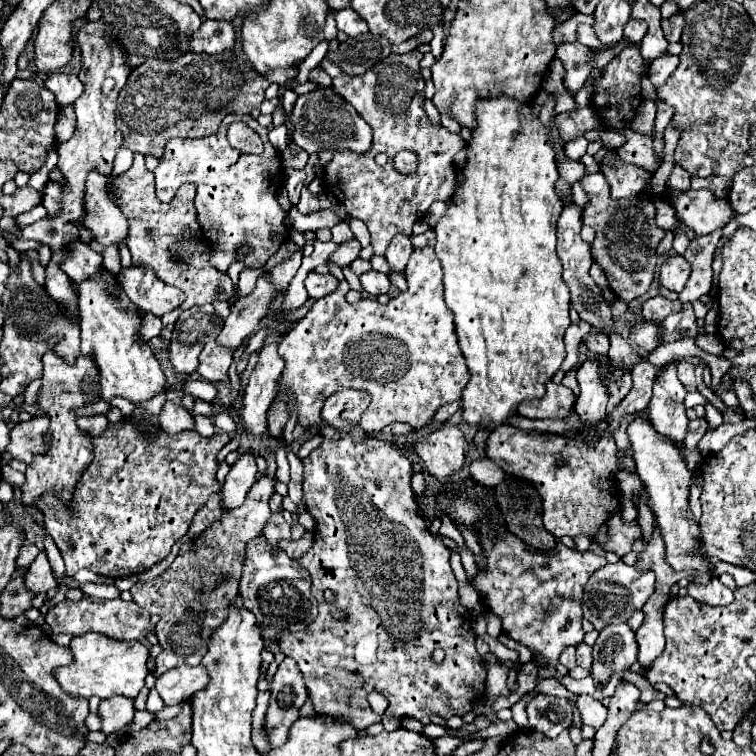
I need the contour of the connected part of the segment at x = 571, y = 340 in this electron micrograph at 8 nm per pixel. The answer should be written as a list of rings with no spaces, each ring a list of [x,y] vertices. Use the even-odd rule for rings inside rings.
[[[579,321],[579,323],[571,323],[567,333],[565,333],[565,349],[567,349],[567,357],[561,365],[561,371],[569,371],[577,365],[577,359],[579,359],[579,345],[583,341],[583,335],[587,335],[591,331],[591,325],[585,323],[585,321]]]

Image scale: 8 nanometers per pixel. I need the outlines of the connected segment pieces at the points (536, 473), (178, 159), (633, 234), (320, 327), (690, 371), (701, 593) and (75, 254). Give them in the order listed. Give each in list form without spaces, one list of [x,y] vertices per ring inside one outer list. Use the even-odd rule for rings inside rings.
[[[607,423],[607,437],[597,443],[585,443],[579,433],[577,441],[539,433],[521,431],[511,425],[501,425],[493,429],[485,441],[485,455],[495,461],[507,475],[517,475],[531,481],[543,499],[543,527],[553,533],[553,537],[575,537],[589,535],[605,551],[615,551],[619,557],[631,551],[635,539],[641,537],[641,527],[635,521],[623,523],[621,505],[613,475],[617,467],[617,447],[611,437],[613,423]]]
[[[227,113],[217,133],[201,139],[171,139],[165,145],[165,153],[155,167],[155,189],[179,189],[183,183],[197,187],[195,211],[197,221],[203,227],[203,239],[211,243],[211,265],[221,273],[227,273],[229,265],[241,261],[247,269],[259,269],[271,255],[277,253],[281,243],[287,241],[287,227],[283,207],[277,203],[275,193],[283,185],[281,157],[267,139],[267,127],[261,127],[251,115]],[[229,121],[241,121],[255,129],[265,145],[261,155],[245,155],[227,143],[225,131]],[[241,247],[249,247],[251,253],[239,255]]]
[[[601,171],[583,177],[583,187],[589,195],[589,203],[583,209],[583,225],[593,227],[597,233],[593,241],[593,257],[605,271],[611,291],[621,301],[629,303],[649,291],[657,265],[655,249],[665,231],[655,225],[655,207],[649,195],[639,193],[629,199],[613,199],[609,195],[609,183]]]
[[[433,247],[415,249],[405,267],[405,273],[409,289],[405,293],[399,293],[387,305],[381,305],[371,297],[357,301],[357,305],[349,305],[345,301],[349,285],[345,279],[341,279],[339,287],[331,295],[319,299],[279,343],[279,355],[285,359],[285,371],[279,379],[277,389],[285,391],[289,397],[295,397],[295,403],[291,401],[289,409],[297,411],[299,423],[305,423],[307,429],[321,429],[325,437],[337,439],[337,433],[333,429],[325,429],[321,407],[327,397],[341,389],[369,391],[371,403],[361,419],[361,427],[367,433],[377,433],[393,421],[409,423],[413,429],[421,429],[431,423],[435,411],[441,405],[461,399],[461,393],[469,381],[469,371],[465,365],[465,357],[461,355],[461,349],[457,345],[453,313],[443,301],[443,269]]]
[[[682,359],[678,365],[677,376],[681,383],[684,385],[687,392],[697,391],[695,369],[692,364]]]
[[[717,577],[711,579],[709,585],[689,585],[687,587],[689,591],[689,597],[693,597],[697,603],[701,605],[709,605],[709,607],[715,607],[715,605],[729,605],[733,601],[733,591],[727,589]]]
[[[79,243],[79,245],[71,245],[71,257],[63,261],[63,271],[75,283],[79,283],[83,279],[89,279],[91,275],[99,275],[101,263],[103,263],[101,253],[95,253],[89,245]]]

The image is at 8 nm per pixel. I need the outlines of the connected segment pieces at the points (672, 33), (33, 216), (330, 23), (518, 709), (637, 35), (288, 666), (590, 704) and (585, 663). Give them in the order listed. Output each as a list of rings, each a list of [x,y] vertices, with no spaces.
[[[677,13],[669,19],[663,19],[661,21],[661,27],[663,27],[663,33],[665,33],[665,39],[669,43],[675,43],[681,39],[681,31],[683,31],[683,15]]]
[[[40,203],[28,212],[22,213],[15,218],[18,226],[24,228],[31,225],[47,215],[47,210]]]
[[[329,8],[326,23],[323,29],[325,40],[330,42],[337,37],[338,29],[336,28],[335,13]]]
[[[534,689],[525,694],[513,707],[511,707],[511,713],[513,713],[513,720],[517,723],[519,730],[529,729],[528,717],[526,713],[526,707],[528,702],[535,697],[539,692]]]
[[[631,19],[627,25],[625,25],[625,37],[631,39],[633,43],[639,43],[647,33],[647,23],[645,21],[635,21]]]
[[[285,657],[279,663],[279,669],[269,683],[269,691],[271,705],[267,707],[265,733],[267,741],[271,741],[271,749],[277,749],[287,741],[289,729],[299,719],[299,709],[309,695],[301,671],[291,657]]]
[[[581,695],[577,707],[581,711],[583,725],[591,725],[593,729],[599,729],[607,719],[607,707],[601,701],[593,699],[591,695]]]
[[[581,643],[577,647],[577,665],[579,667],[585,667],[585,669],[591,667],[591,647],[585,645],[585,643]]]

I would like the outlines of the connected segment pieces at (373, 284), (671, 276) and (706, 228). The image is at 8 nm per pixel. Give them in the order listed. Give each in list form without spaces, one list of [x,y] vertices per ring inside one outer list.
[[[377,271],[363,273],[363,275],[359,277],[359,281],[361,281],[363,291],[367,291],[367,293],[373,295],[373,297],[377,297],[377,295],[381,295],[381,293],[387,293],[389,287],[391,287],[391,281],[387,279],[387,275],[377,273]]]
[[[671,253],[667,257],[667,261],[661,265],[661,271],[659,271],[659,283],[663,287],[667,287],[669,291],[675,291],[675,293],[681,293],[687,279],[689,279],[689,273],[691,273],[691,267],[689,263],[677,255],[677,253]]]
[[[687,189],[687,191],[671,191],[667,195],[669,205],[675,211],[675,217],[681,225],[691,229],[695,235],[709,235],[715,229],[727,225],[733,217],[733,209],[727,199],[717,199],[711,191]]]

